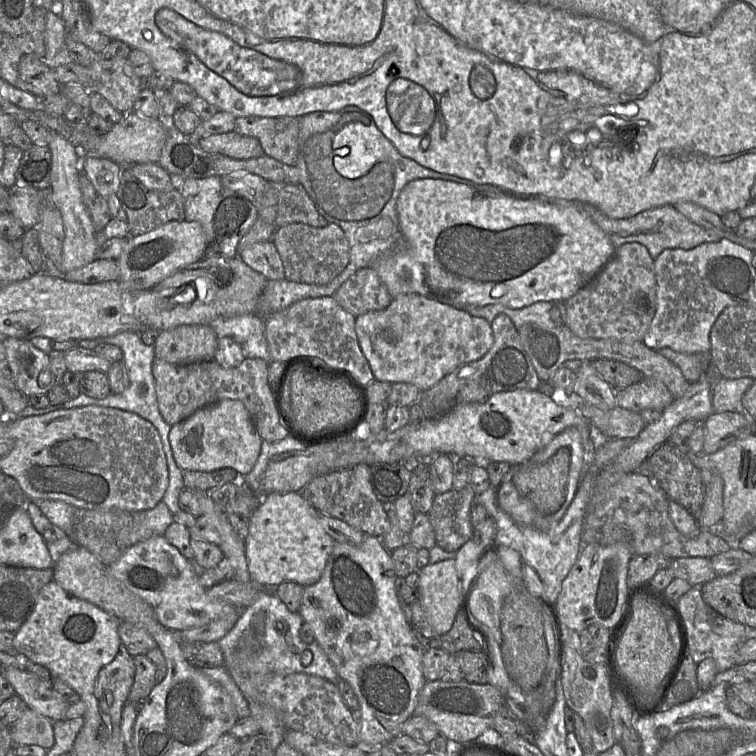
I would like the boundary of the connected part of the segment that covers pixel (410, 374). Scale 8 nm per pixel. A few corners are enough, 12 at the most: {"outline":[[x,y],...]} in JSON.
{"outline":[[416,294],[357,316],[376,380],[421,391],[494,342]]}

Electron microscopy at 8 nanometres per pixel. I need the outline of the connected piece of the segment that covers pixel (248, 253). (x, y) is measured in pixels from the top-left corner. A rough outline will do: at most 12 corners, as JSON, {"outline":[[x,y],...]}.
{"outline":[[273,241],[251,244],[237,256],[267,280],[285,278]]}

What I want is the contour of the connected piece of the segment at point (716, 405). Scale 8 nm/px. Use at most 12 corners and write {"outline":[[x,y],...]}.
{"outline":[[716,376],[714,412],[746,413],[742,397],[753,378]]}

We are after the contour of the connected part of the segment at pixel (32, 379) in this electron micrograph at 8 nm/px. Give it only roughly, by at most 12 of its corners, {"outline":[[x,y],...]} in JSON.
{"outline":[[5,337],[14,384],[47,395],[59,384],[48,354],[30,340]]}

